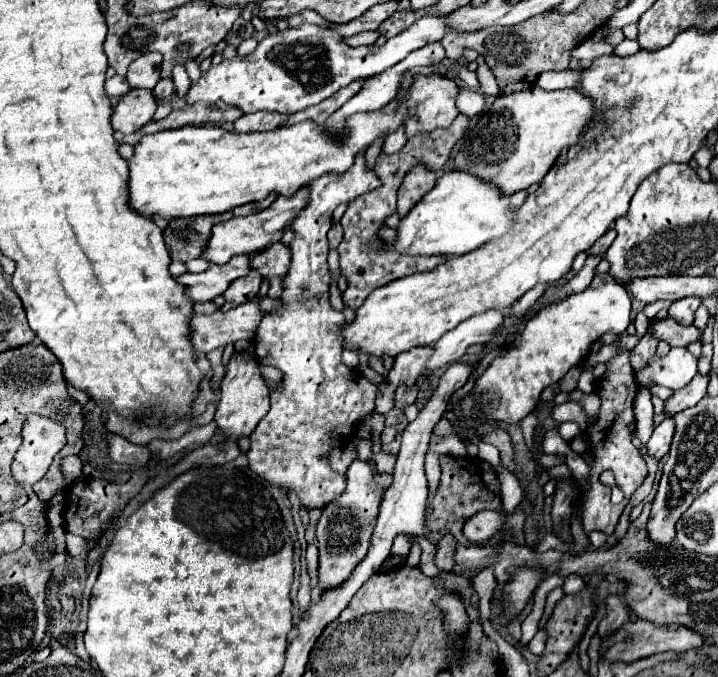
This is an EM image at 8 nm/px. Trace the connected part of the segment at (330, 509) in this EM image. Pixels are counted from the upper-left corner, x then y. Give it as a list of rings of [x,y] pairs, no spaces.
[[[355,459],[347,469],[347,487],[335,503],[327,503],[323,507],[323,513],[319,517],[315,535],[319,543],[319,591],[327,591],[331,587],[339,587],[343,579],[349,579],[351,571],[355,569],[355,563],[359,563],[369,547],[371,547],[371,535],[375,529],[375,519],[379,515],[379,503],[383,501],[385,489],[377,485],[375,481],[377,469],[373,461],[359,461]]]

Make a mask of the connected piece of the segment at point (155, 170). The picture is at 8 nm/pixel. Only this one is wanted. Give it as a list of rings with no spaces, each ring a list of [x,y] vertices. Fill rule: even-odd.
[[[415,75],[413,77],[413,83],[405,95],[405,99],[401,101],[399,97],[395,97],[395,101],[387,103],[387,107],[383,111],[373,111],[373,113],[355,113],[347,119],[345,123],[345,133],[343,135],[331,135],[329,131],[325,131],[321,125],[317,123],[311,123],[311,119],[307,119],[307,123],[295,123],[293,127],[279,127],[275,131],[265,131],[265,133],[259,133],[259,131],[251,131],[251,133],[237,133],[237,131],[227,131],[223,127],[217,127],[217,125],[187,125],[187,127],[179,127],[179,129],[165,129],[165,131],[159,131],[159,133],[153,133],[153,135],[145,135],[137,145],[135,145],[135,155],[129,159],[129,195],[131,195],[131,207],[137,209],[141,215],[163,215],[165,219],[173,219],[173,217],[193,217],[193,215],[215,215],[215,213],[223,213],[223,211],[231,211],[239,205],[245,205],[245,203],[253,203],[253,201],[263,201],[269,193],[275,193],[275,195],[283,195],[283,197],[291,197],[295,195],[295,191],[303,185],[309,185],[313,179],[325,175],[325,173],[343,173],[347,171],[353,163],[355,163],[355,155],[365,151],[375,139],[381,139],[381,137],[387,137],[391,135],[393,131],[397,131],[399,127],[405,129],[405,135],[407,139],[415,137],[415,135],[427,135],[429,131],[433,129],[447,129],[455,117],[459,115],[459,109],[455,105],[455,99],[459,95],[459,85],[447,77],[441,77],[441,75]]]

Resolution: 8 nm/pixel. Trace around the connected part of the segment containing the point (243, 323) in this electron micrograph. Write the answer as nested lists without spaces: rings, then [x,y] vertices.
[[[257,301],[243,303],[239,307],[223,313],[217,309],[211,315],[193,315],[191,319],[191,337],[195,351],[209,353],[217,347],[225,347],[237,341],[251,341],[261,319],[267,313],[259,309]]]

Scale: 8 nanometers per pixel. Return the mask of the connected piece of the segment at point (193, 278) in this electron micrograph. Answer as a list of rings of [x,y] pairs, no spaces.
[[[235,255],[225,265],[211,265],[203,273],[183,273],[177,277],[179,283],[187,285],[187,293],[193,301],[211,301],[217,295],[223,295],[231,281],[247,275],[251,269],[251,255]]]

